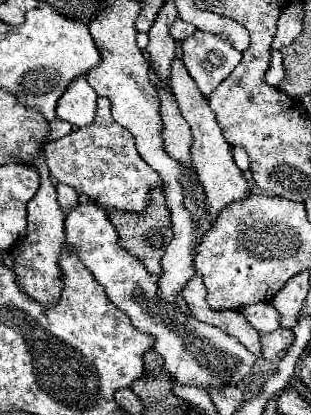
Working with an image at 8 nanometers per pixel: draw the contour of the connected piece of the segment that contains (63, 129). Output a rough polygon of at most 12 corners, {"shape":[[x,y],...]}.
{"shape":[[62,119],[50,121],[48,141],[60,139],[72,131]]}

